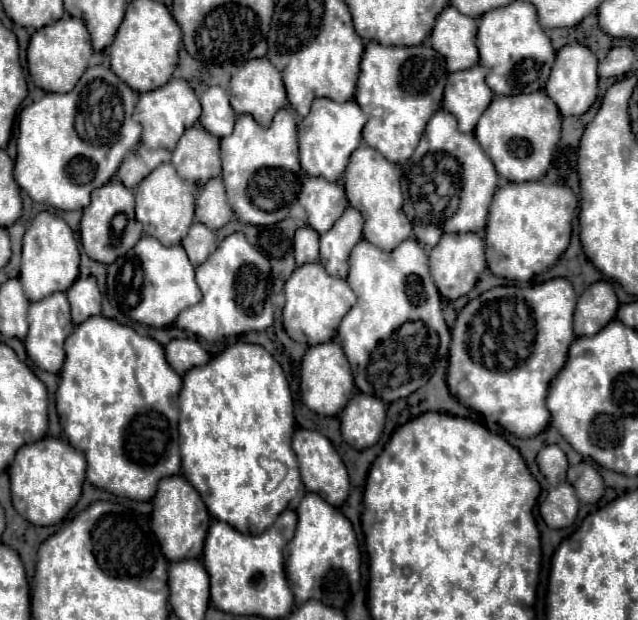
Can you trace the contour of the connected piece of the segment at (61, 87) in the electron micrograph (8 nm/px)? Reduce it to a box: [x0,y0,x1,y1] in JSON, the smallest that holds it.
[28,18,92,92]

